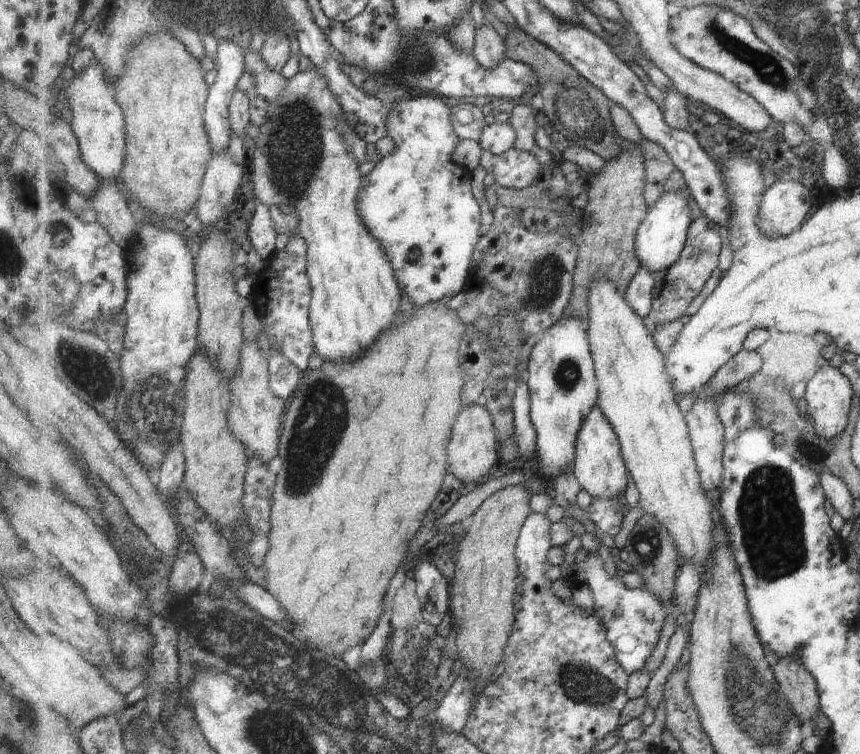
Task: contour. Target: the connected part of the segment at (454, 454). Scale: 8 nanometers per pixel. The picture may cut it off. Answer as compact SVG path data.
M478 402L471 406L464 406L463 412L457 418L457 430L453 430L453 442L449 444L449 464L452 474L462 481L468 488L477 485L477 482L495 466L500 463L497 452L498 434L493 426L492 415L489 410Z

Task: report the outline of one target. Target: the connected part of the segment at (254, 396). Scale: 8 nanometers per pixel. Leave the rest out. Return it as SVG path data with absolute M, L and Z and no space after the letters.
M244 340L241 352L241 370L230 381L232 406L229 408L229 428L241 438L248 452L255 452L265 464L269 464L275 456L280 455L281 431L286 415L287 403L271 390L270 360L266 359L257 342Z

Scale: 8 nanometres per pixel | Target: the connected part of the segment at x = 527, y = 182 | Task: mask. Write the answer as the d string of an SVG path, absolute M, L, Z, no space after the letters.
M513 148L504 154L483 152L481 166L491 174L496 183L513 189L527 189L542 178L540 160L533 152Z

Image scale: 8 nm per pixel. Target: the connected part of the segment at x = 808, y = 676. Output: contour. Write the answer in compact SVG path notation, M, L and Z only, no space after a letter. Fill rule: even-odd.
M780 658L773 670L777 682L781 682L781 691L789 700L793 712L803 720L812 722L819 718L820 692L813 674L797 662L797 658Z

